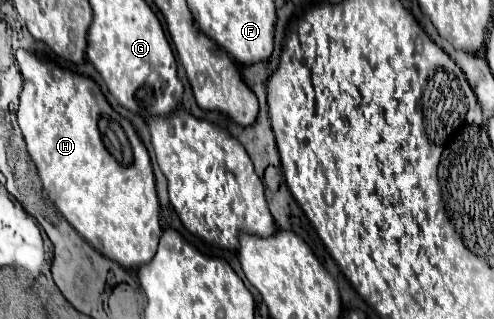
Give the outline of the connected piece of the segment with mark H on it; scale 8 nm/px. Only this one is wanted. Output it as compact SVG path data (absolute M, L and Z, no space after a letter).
M18 50L16 58L24 76L24 88L20 92L20 108L18 108L18 126L24 134L28 152L38 168L48 198L56 204L62 216L74 226L74 230L78 230L78 234L86 242L90 242L100 254L108 256L110 260L118 262L124 268L150 264L163 230L160 228L160 204L156 194L154 172L144 144L138 138L134 164L120 166L108 154L98 130L98 106L94 96L90 94L90 86L94 84L92 82L84 86L76 84L74 78L78 76L74 76L70 70L64 72L60 68L50 68L32 52Z

